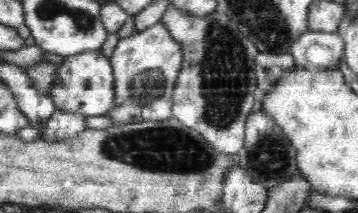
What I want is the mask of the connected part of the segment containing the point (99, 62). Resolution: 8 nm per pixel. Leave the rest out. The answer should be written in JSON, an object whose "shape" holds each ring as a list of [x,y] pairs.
{"shape":[[[97,48],[90,49],[89,52],[65,56],[64,63],[59,64],[57,73],[55,73],[49,96],[59,111],[75,112],[86,117],[105,116],[113,108],[113,70],[111,61],[104,57]]]}

